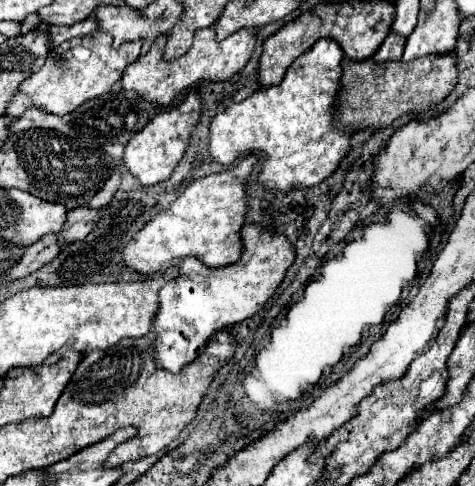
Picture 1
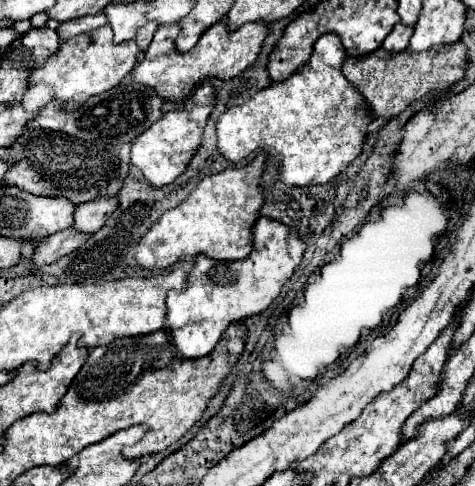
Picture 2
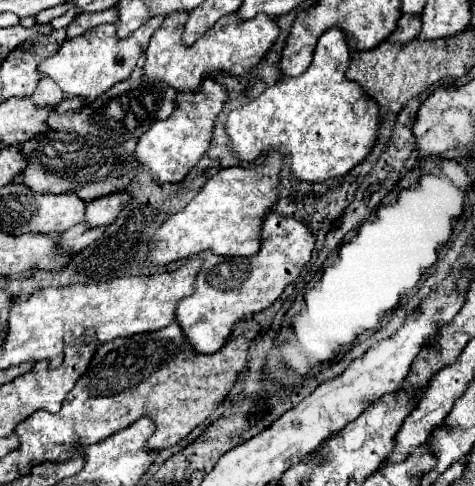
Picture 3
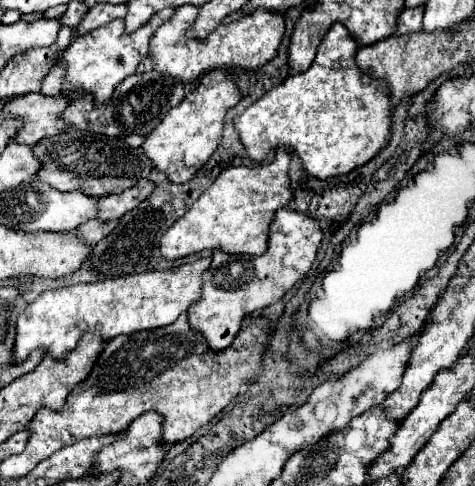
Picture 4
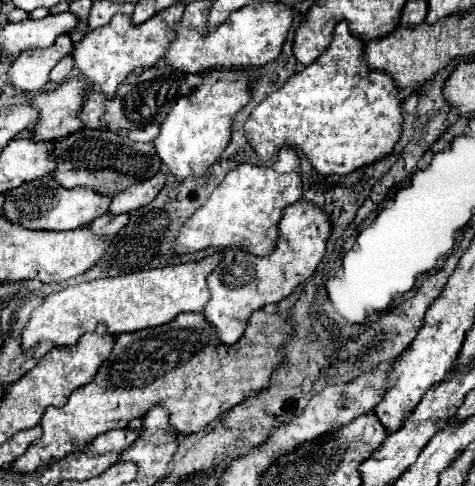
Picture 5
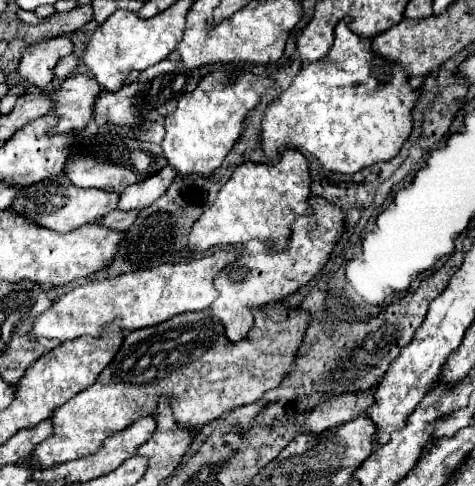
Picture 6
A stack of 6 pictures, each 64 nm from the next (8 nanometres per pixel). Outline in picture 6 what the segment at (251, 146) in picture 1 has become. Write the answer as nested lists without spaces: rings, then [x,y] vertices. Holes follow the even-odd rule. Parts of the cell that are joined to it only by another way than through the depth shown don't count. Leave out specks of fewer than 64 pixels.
[[[342,18],[336,24],[336,40],[330,52],[316,62],[308,62],[302,66],[292,84],[266,106],[262,122],[260,122],[260,144],[268,158],[276,158],[286,148],[300,150],[306,158],[314,158],[324,170],[354,174],[366,166],[376,162],[386,162],[394,158],[404,140],[412,130],[412,106],[418,98],[418,92],[410,86],[408,76],[386,60],[372,54],[370,38],[356,36],[350,28],[350,18]]]

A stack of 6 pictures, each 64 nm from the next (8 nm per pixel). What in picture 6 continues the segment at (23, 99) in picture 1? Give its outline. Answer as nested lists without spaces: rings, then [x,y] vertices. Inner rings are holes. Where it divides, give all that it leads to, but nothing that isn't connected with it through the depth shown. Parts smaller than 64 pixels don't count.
[[[70,54],[70,56],[64,56],[58,64],[56,64],[56,68],[54,68],[54,76],[56,76],[56,80],[66,80],[68,76],[72,76],[74,72],[76,72],[76,66],[78,66],[78,56],[74,56],[74,54]]]

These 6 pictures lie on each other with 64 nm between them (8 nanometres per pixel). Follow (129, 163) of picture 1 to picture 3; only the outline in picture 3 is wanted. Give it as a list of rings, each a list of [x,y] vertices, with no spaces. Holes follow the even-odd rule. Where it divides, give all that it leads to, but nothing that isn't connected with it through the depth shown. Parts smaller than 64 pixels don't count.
[[[204,78],[200,88],[194,90],[192,98],[202,98],[200,102],[182,102],[178,104],[166,120],[156,122],[148,132],[138,138],[136,160],[158,176],[158,182],[180,182],[196,166],[210,144],[212,128],[216,122],[222,104],[226,102],[224,86],[216,84],[212,78]]]

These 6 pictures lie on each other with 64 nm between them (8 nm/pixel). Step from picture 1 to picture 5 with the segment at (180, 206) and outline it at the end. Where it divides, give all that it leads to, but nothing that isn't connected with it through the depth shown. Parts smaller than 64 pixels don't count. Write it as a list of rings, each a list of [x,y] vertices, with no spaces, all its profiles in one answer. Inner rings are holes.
[[[282,148],[280,162],[272,166],[240,164],[216,186],[212,196],[180,228],[176,254],[192,254],[204,248],[240,248],[256,256],[268,256],[276,244],[282,210],[302,198],[298,154]]]

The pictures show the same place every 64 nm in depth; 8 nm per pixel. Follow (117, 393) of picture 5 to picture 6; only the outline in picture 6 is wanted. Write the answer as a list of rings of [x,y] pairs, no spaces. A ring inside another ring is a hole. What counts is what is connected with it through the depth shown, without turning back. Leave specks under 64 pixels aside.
[[[282,302],[268,304],[260,312],[256,312],[254,328],[248,332],[244,340],[236,344],[226,340],[222,324],[212,318],[210,310],[178,314],[162,322],[160,326],[150,326],[150,328],[130,332],[124,338],[114,360],[102,370],[98,380],[86,390],[78,392],[74,398],[70,398],[64,406],[52,412],[50,416],[52,436],[34,448],[28,464],[32,468],[50,468],[54,464],[68,462],[96,452],[108,434],[120,432],[128,428],[132,422],[154,414],[160,396],[166,396],[170,400],[170,406],[174,410],[174,420],[186,428],[202,428],[204,424],[220,418],[224,412],[234,410],[242,404],[250,404],[252,400],[258,400],[264,392],[276,388],[282,382],[282,378],[292,370],[292,360],[302,342],[302,334],[308,326],[308,318],[310,318],[308,312],[300,308],[290,310]]]

